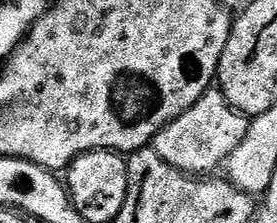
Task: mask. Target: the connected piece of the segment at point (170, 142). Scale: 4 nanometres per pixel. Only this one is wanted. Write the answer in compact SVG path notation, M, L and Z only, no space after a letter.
M213 88L204 93L194 108L184 112L152 139L151 149L162 156L166 164L178 168L183 174L212 176L219 166L221 169L227 163L228 157L242 144L242 140L246 140L249 125L249 119L224 99L224 93Z

